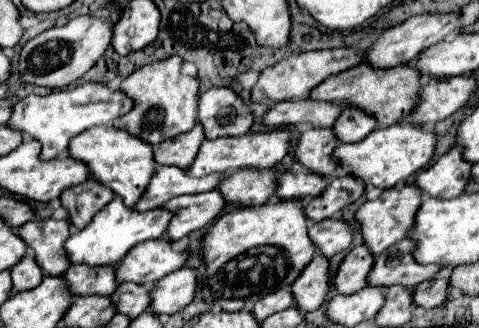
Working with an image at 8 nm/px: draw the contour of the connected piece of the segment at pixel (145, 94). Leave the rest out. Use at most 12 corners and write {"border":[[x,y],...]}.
{"border":[[181,57],[121,83],[135,107],[113,125],[151,145],[193,129],[199,79]]}

